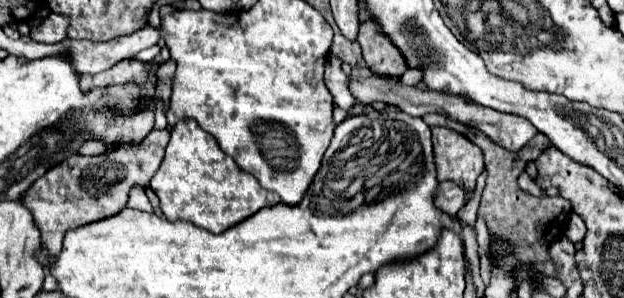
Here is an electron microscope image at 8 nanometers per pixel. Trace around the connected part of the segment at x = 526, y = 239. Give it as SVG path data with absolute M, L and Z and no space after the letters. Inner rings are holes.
M438 112L426 114L424 122L430 124L430 126L452 128L452 130L468 136L476 146L482 148L488 178L486 178L486 188L482 192L482 198L480 198L478 214L484 218L484 222L488 226L488 232L490 232L490 238L494 238L500 244L506 244L512 250L512 254L516 256L516 260L534 262L538 272L542 272L546 276L554 276L554 264L548 256L548 246L556 238L562 236L562 232L566 228L566 216L572 210L570 202L560 198L560 196L556 196L554 202L540 202L538 198L520 190L520 186L516 184L516 178L524 170L526 162L536 160L540 156L544 144L534 138L534 144L530 144L530 146L526 146L518 152L508 152L508 150L500 148L498 144L494 144L494 140L490 140L482 132L478 132L476 128L466 128L466 124L462 124L458 120L450 120L450 116L446 116L446 114L438 114Z

